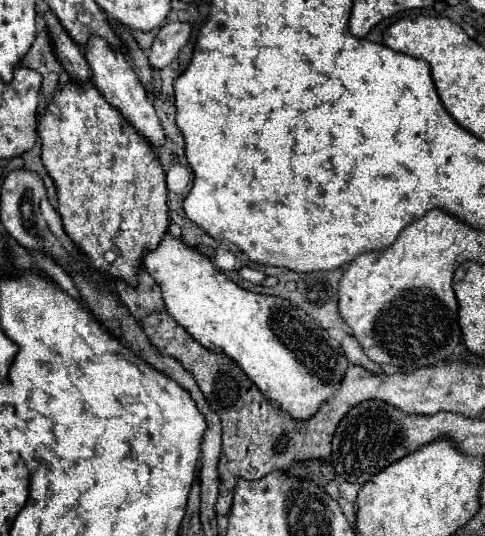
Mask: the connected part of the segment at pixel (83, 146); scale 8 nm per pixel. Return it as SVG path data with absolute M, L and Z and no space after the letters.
M68 82L66 86L62 86L62 90L56 90L50 106L46 108L46 114L38 118L38 136L40 136L40 142L42 142L42 162L46 166L46 172L50 174L50 178L54 180L54 186L56 186L56 198L58 198L58 214L62 218L62 226L66 230L66 234L70 236L70 240L88 256L90 264L94 270L106 274L106 276L112 276L112 278L118 278L126 284L132 284L136 286L136 274L142 266L142 258L146 252L150 250L156 250L156 246L162 242L162 236L168 232L168 226L170 226L170 216L168 216L168 190L166 190L166 180L164 180L164 170L160 166L160 162L156 160L156 152L152 150L152 146L138 134L134 132L134 128L130 128L130 124L122 118L122 114L110 106L102 94L98 92L98 88L94 88L92 84L72 84Z

